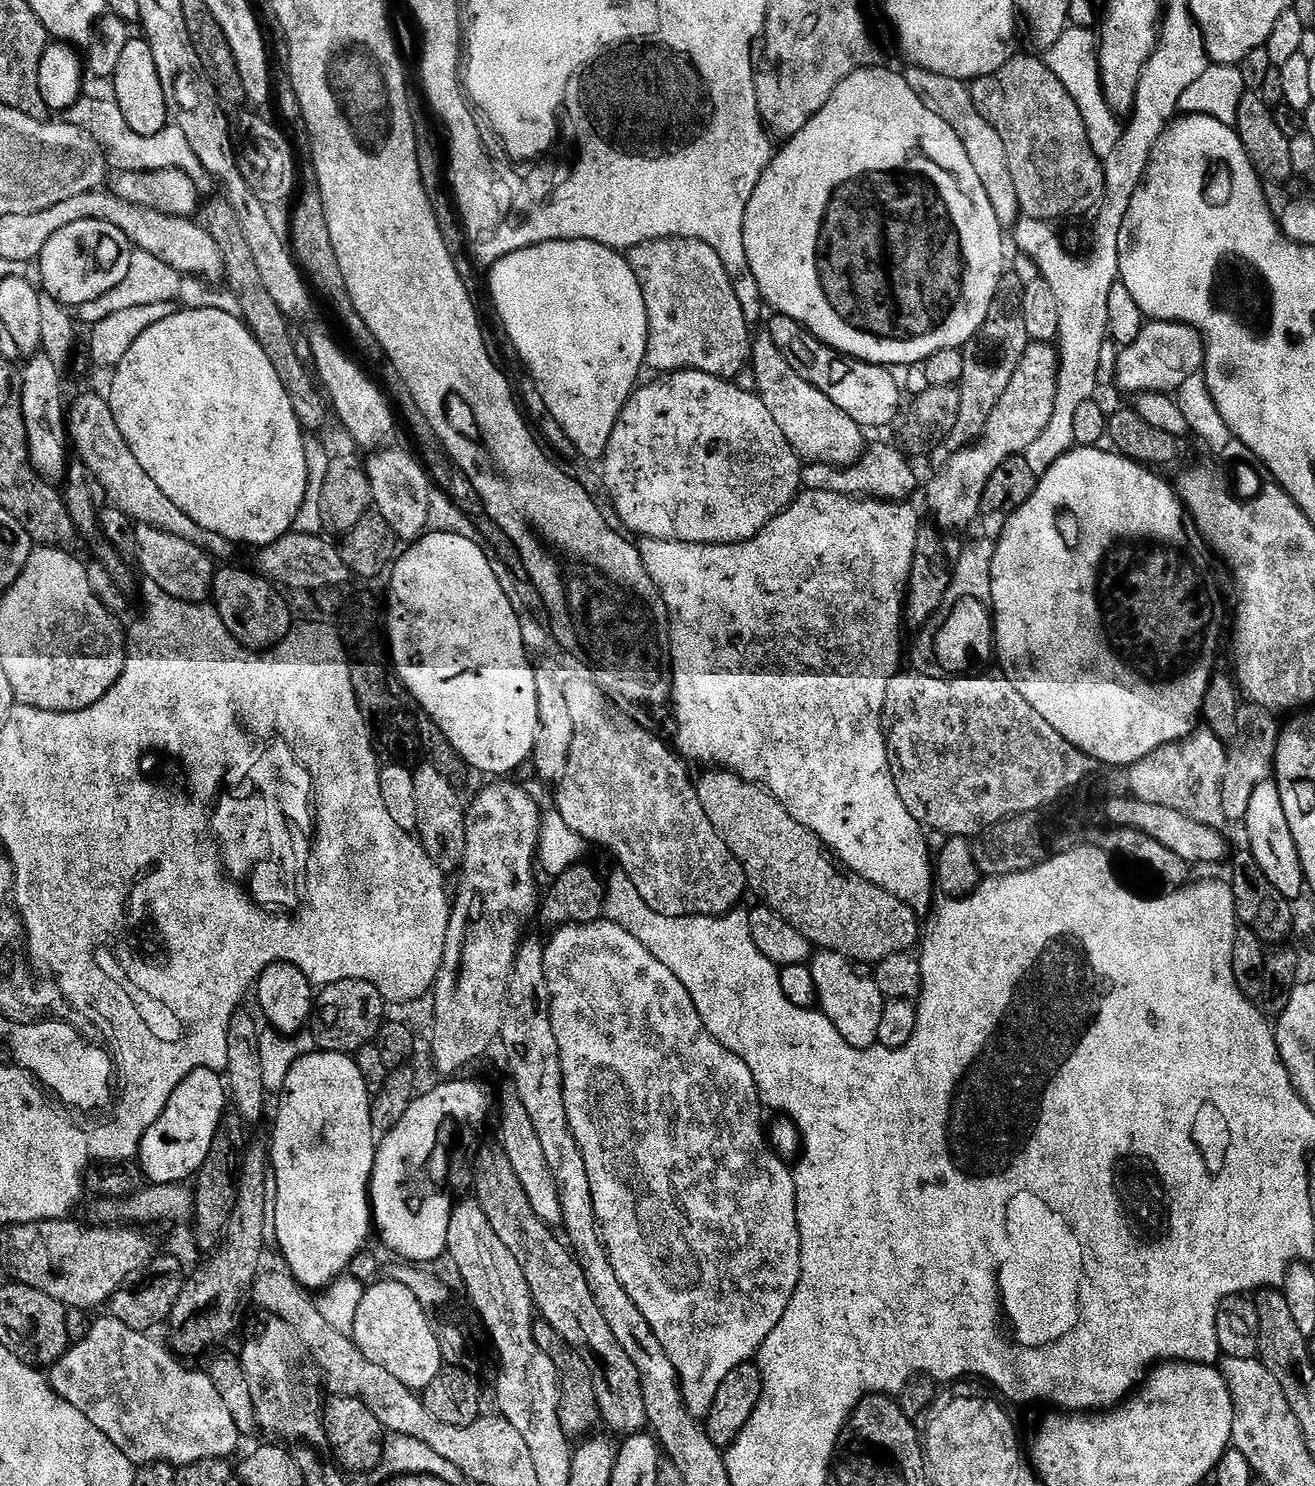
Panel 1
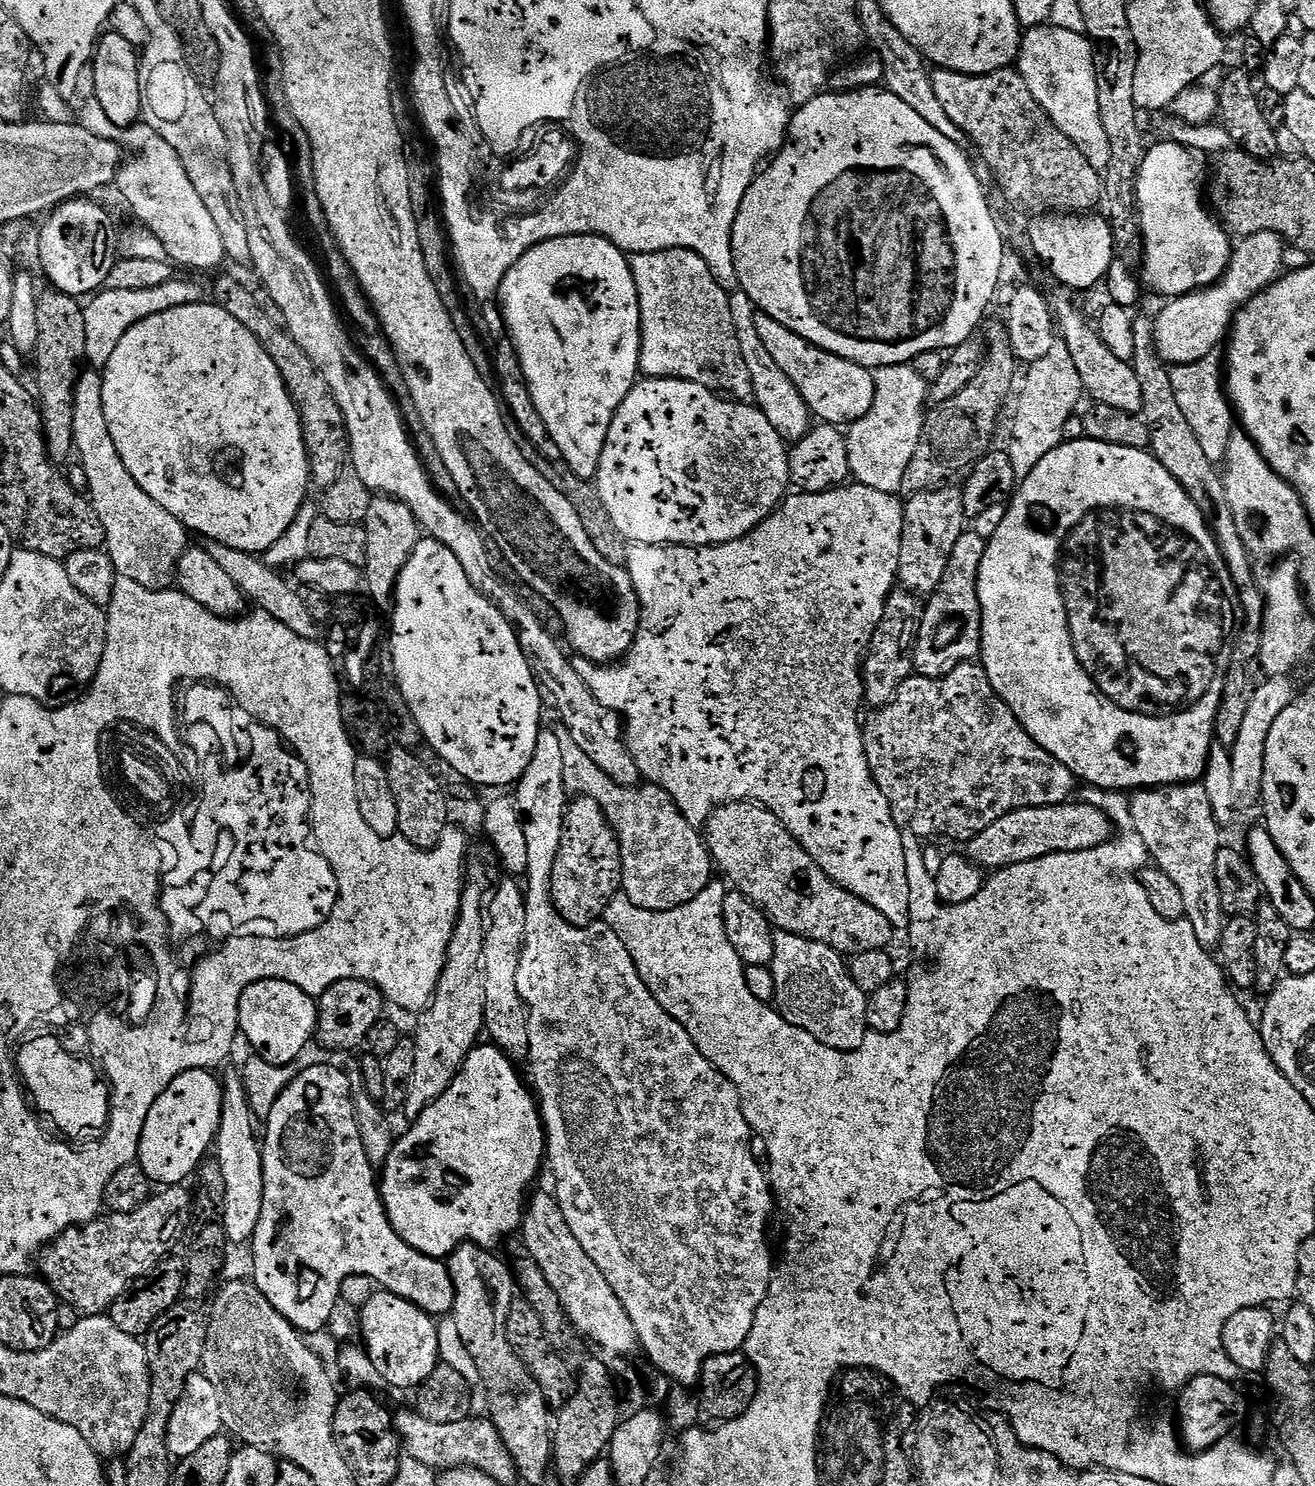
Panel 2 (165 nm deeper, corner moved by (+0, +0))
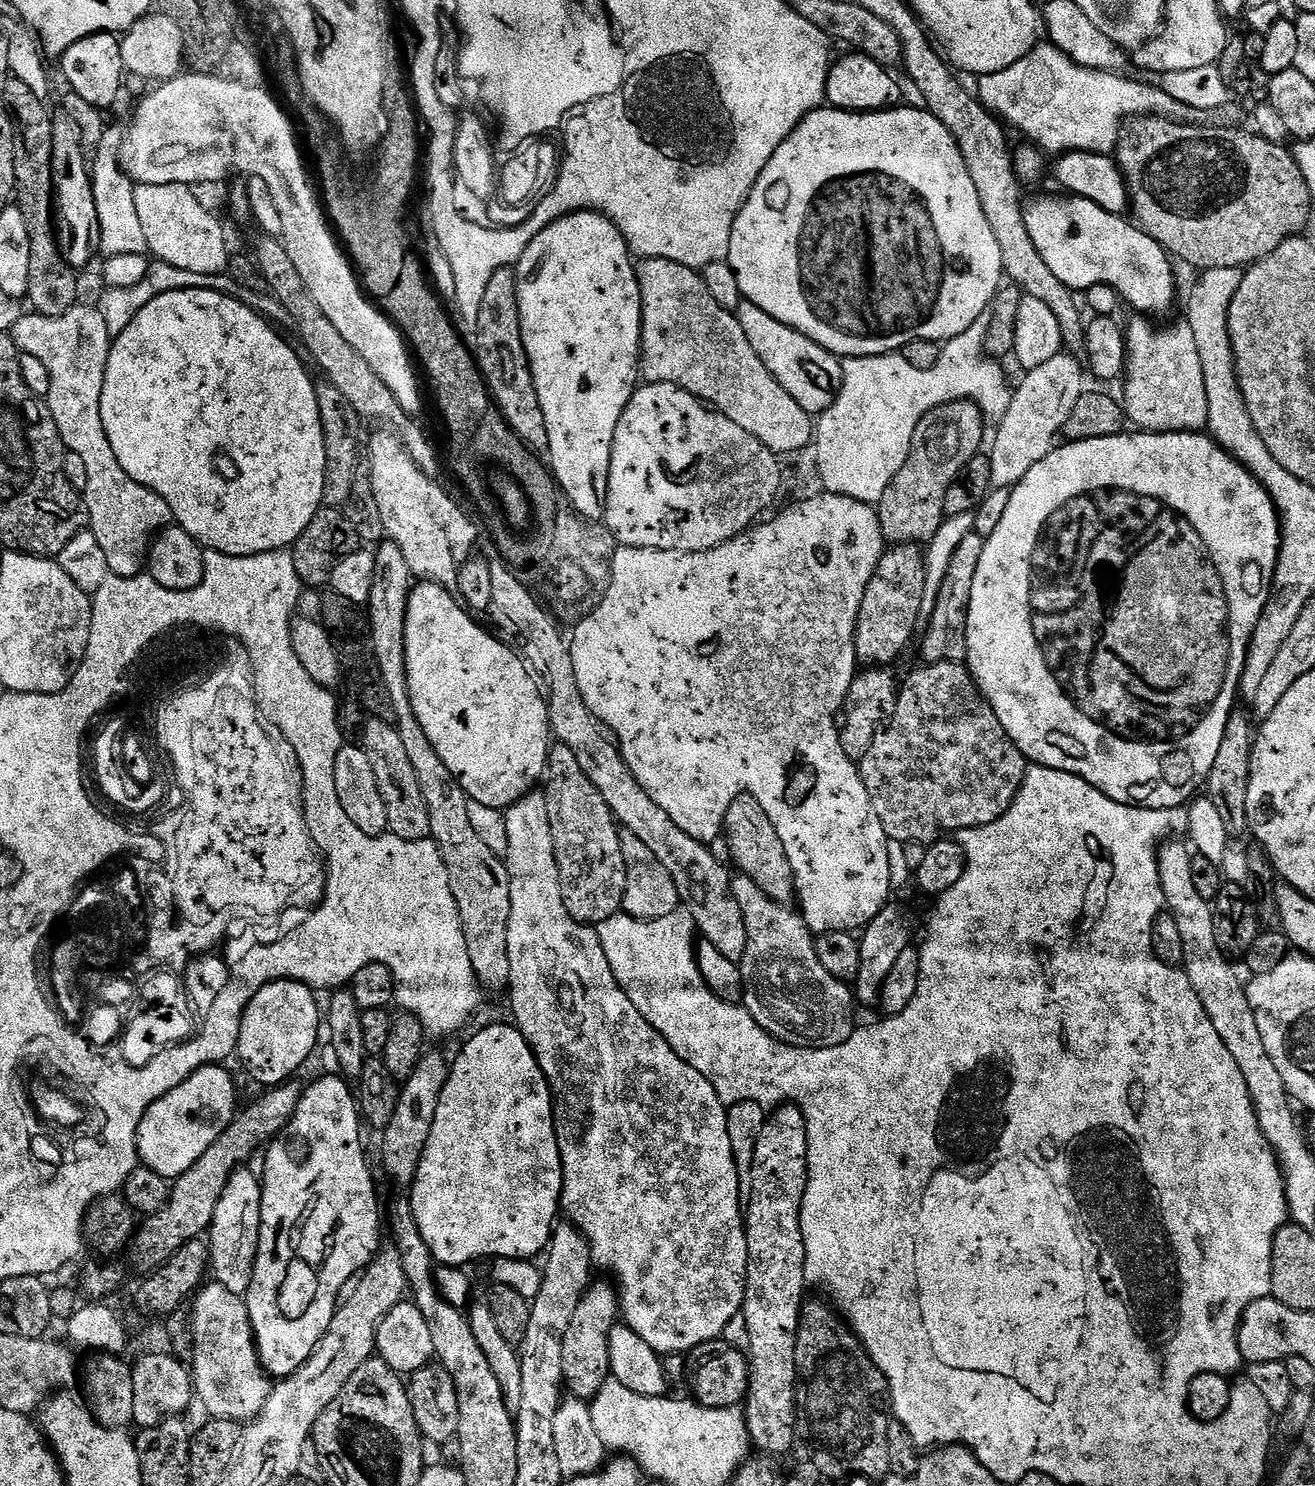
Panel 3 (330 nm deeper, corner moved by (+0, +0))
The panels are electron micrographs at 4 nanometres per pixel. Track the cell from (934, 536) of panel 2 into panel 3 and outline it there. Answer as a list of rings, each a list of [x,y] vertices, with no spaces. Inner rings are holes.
[[[918,544],[889,547],[870,578],[856,623],[856,658],[861,665],[892,666],[907,650],[924,608],[924,587],[928,584],[928,572],[920,551]]]

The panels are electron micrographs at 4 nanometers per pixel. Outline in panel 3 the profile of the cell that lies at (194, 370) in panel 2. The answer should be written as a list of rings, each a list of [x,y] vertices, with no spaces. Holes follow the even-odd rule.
[[[178,289],[162,294],[142,307],[130,326],[112,341],[102,382],[100,409],[102,426],[114,450],[114,458],[118,458],[118,466],[122,466],[136,484],[146,486],[161,496],[170,506],[173,521],[209,552],[221,552],[227,556],[257,556],[263,552],[291,549],[324,502],[326,442],[322,434],[322,418],[318,414],[316,384],[300,361],[301,353],[296,353],[275,331],[280,333],[263,316],[232,297],[208,289]]]

